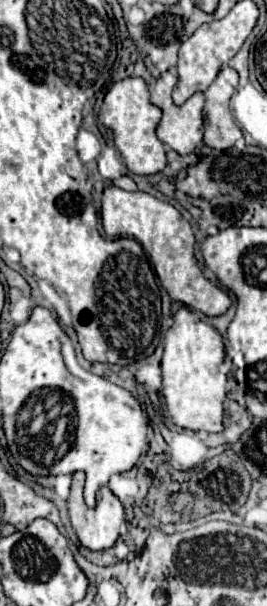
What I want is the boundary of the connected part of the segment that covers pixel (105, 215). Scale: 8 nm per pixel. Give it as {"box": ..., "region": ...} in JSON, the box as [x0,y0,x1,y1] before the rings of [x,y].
{"box":[100,187,231,317],"region":[[[106,187],[102,195],[100,217],[108,237],[132,237],[142,243],[149,262],[152,263],[162,287],[172,301],[182,301],[186,307],[204,315],[216,317],[228,311],[231,300],[222,289],[210,283],[194,257],[194,233],[190,223],[166,201],[142,191],[124,191],[118,187]]]}

